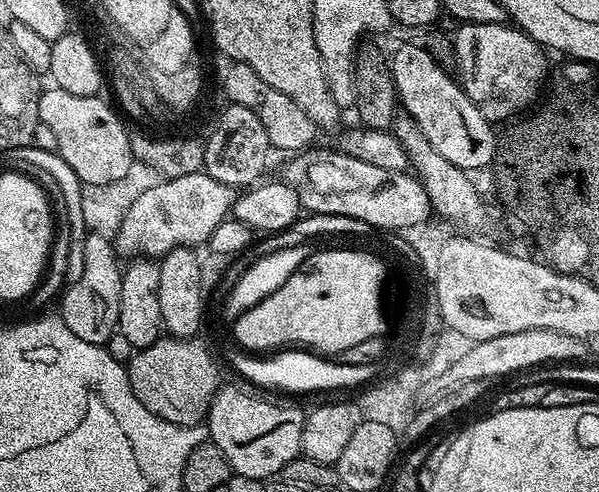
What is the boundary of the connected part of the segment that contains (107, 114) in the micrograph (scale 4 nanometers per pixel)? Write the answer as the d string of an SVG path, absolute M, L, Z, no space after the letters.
M56 85L42 90L39 101L39 122L47 125L55 133L56 152L77 174L82 184L91 186L109 186L119 178L126 176L135 162L129 144L129 131L121 124L122 116L115 110L112 102L104 103L100 94L76 95L59 89Z

